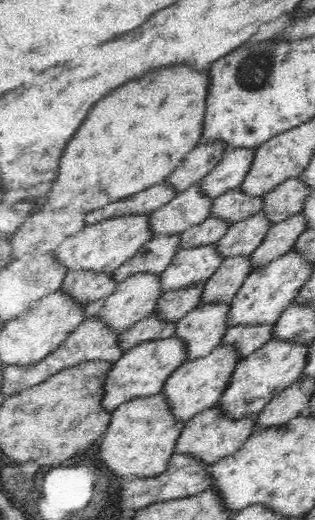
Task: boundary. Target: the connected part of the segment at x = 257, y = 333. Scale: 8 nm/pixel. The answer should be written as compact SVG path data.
M274 323L259 325L239 324L229 327L223 343L232 343L238 350L238 355L245 358L251 352L256 352L273 338Z

